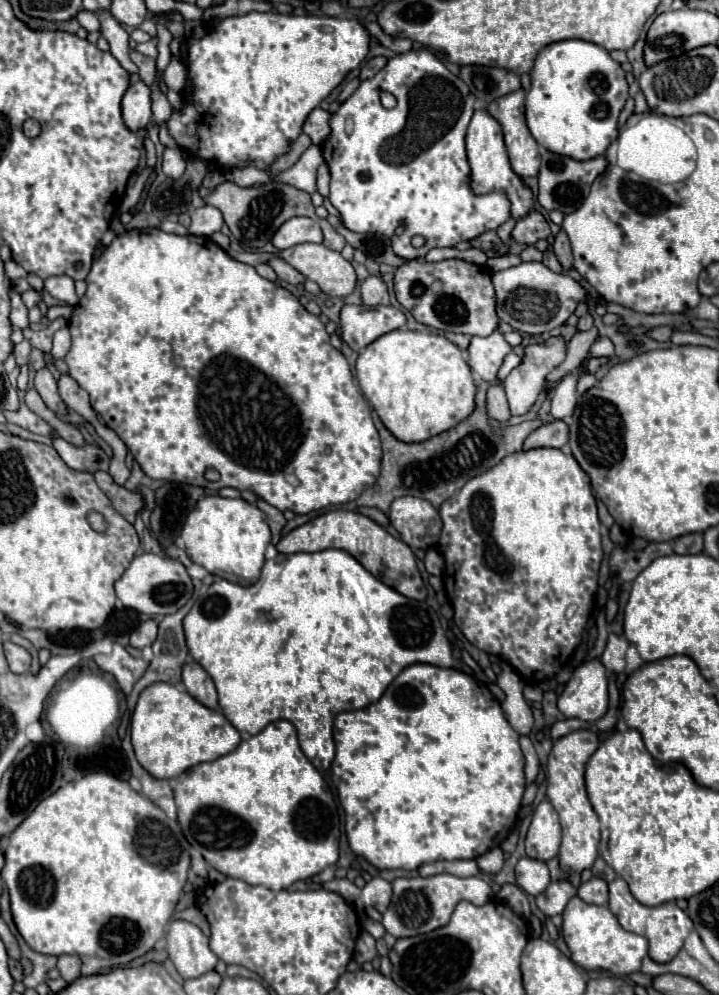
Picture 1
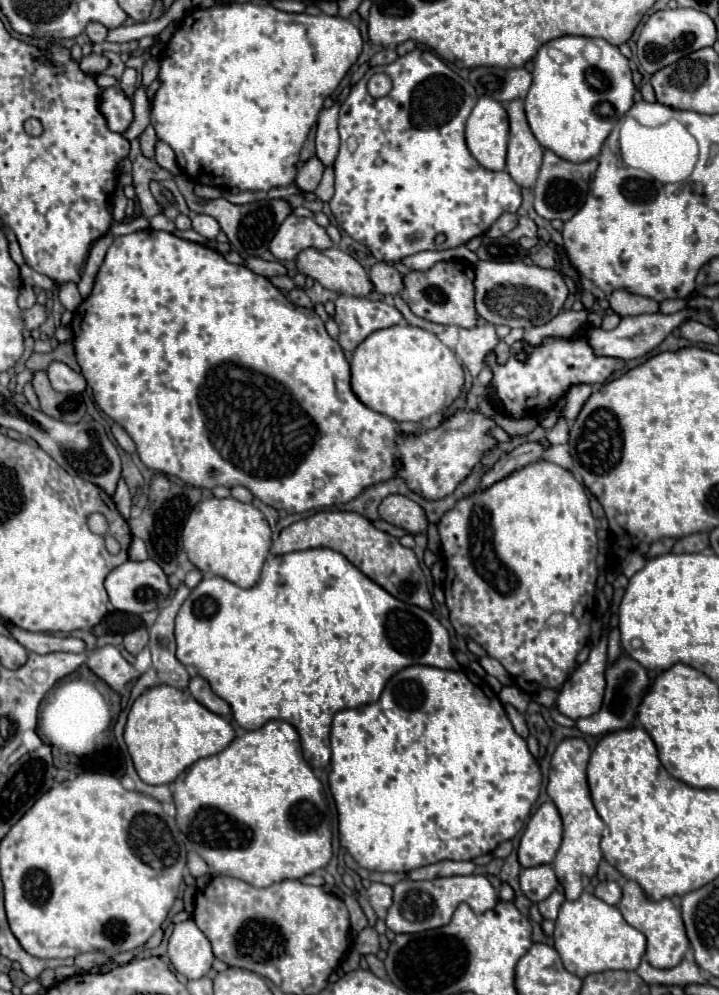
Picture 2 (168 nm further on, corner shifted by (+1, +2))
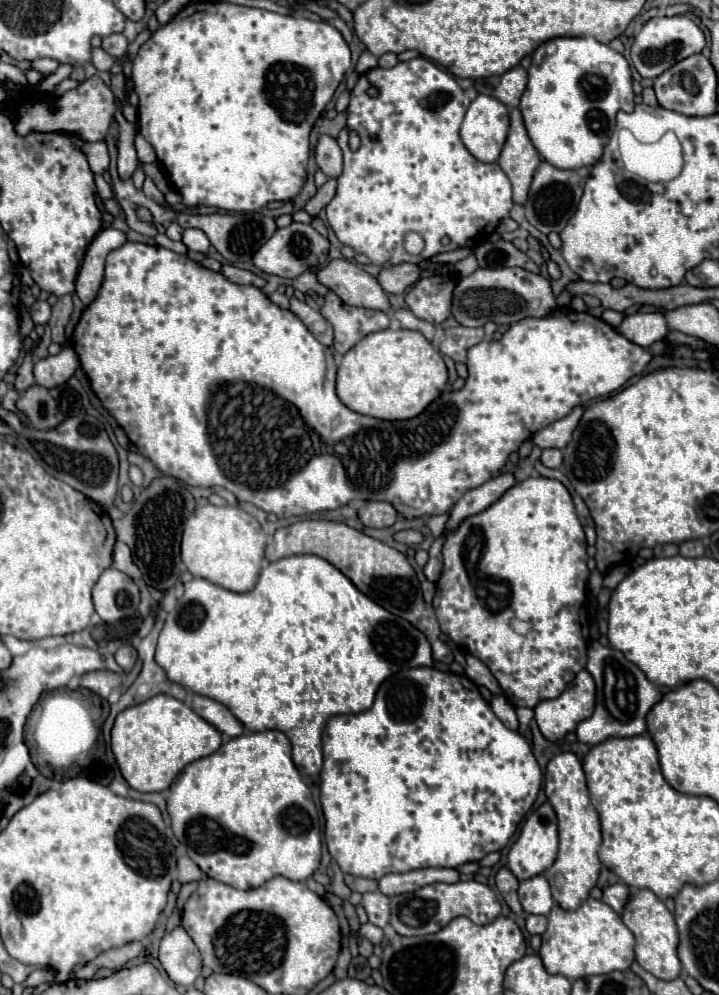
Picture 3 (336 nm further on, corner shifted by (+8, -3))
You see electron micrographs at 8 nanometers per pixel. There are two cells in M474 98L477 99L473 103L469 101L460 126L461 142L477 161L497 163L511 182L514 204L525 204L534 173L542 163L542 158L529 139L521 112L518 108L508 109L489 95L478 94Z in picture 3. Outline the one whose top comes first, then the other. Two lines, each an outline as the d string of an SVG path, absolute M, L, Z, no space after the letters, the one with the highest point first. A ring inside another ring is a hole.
M475 95L473 103L469 101L460 126L460 139L467 151L481 163L496 163L500 157L503 144L507 140L510 124L510 109L489 95Z
M518 108L510 109L507 140L496 163L511 182L514 204L525 204L534 173L542 163L542 158L529 139Z

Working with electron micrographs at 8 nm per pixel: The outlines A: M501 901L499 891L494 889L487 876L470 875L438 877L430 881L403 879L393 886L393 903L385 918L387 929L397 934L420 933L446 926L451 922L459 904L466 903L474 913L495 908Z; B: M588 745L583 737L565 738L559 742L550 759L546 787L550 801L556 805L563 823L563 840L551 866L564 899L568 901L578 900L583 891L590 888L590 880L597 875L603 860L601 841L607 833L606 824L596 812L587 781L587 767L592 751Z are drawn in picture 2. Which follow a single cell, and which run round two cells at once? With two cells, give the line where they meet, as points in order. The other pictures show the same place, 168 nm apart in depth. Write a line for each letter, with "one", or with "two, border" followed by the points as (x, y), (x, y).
A: one
B: one

